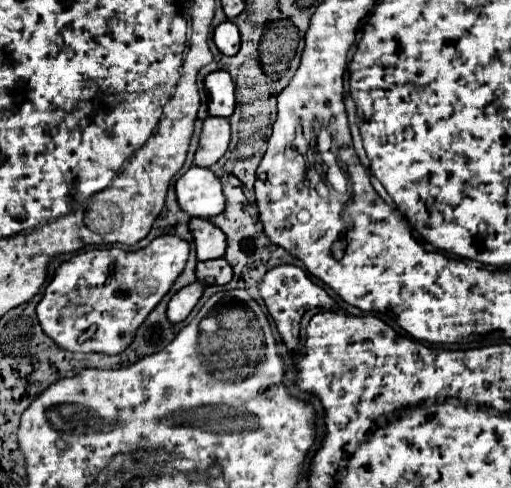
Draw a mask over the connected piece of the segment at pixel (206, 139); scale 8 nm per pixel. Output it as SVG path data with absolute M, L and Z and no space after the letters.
M208 116L200 134L200 148L196 150L194 164L208 168L218 162L230 144L230 120L220 116Z

